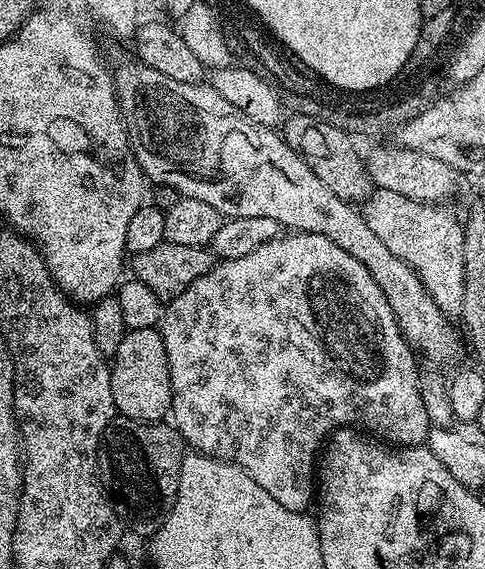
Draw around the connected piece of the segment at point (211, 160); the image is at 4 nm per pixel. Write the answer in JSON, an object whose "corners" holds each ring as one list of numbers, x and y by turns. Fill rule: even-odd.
{"corners":[[130,59,131,61,123,61,119,66,114,66,113,76,115,78,115,94,119,100,119,113,123,117,123,122,127,128,127,138,131,144,133,155,137,159,137,163,141,167,144,178,148,182,155,185,168,185,177,190,181,197,192,197,193,199,202,199,204,203,209,203,212,207,217,207,217,211,222,213,224,218,232,217,248,217,249,215,261,215,261,219,277,219,277,223,284,230,298,231,300,233,316,233,317,235,325,235,325,239,329,239,333,243,337,243,337,247,341,247,341,251,349,251,349,255,353,255,353,259,357,259,357,263,361,263,365,267,365,271,369,271,369,275,373,275,373,279,377,283,377,287,381,287,381,291,385,295,385,299,389,303,389,307,393,311,393,315,397,319,399,329,403,332,403,337,407,344,411,346,416,354,428,357,428,362,439,363,435,361,451,361,459,353,459,337,461,341,461,333,454,329,452,322,449,320,443,308,435,302,433,295,429,295,427,288,421,283,421,279,413,271,413,267,409,267,409,263,405,263,401,259,397,259,397,255,393,255,393,251,389,251,389,247,385,247,385,243,381,243,381,239,377,239,377,234,371,230,369,223,365,223,362,212,352,202,343,201,337,195,333,195,333,191,329,191,325,187,325,183,321,183,321,179,317,179,317,175,313,175,313,171,308,165,299,158,299,154,295,150,289,148,287,142,282,136,270,125,258,125,257,122,251,121,244,113,237,111,237,107,233,107,233,103,229,103,226,99,221,99,221,95,217,95,217,91,210,83,177,83,177,79,169,79,169,75,161,75,161,71,153,71,153,67,149,67,145,62,138,59]]}

